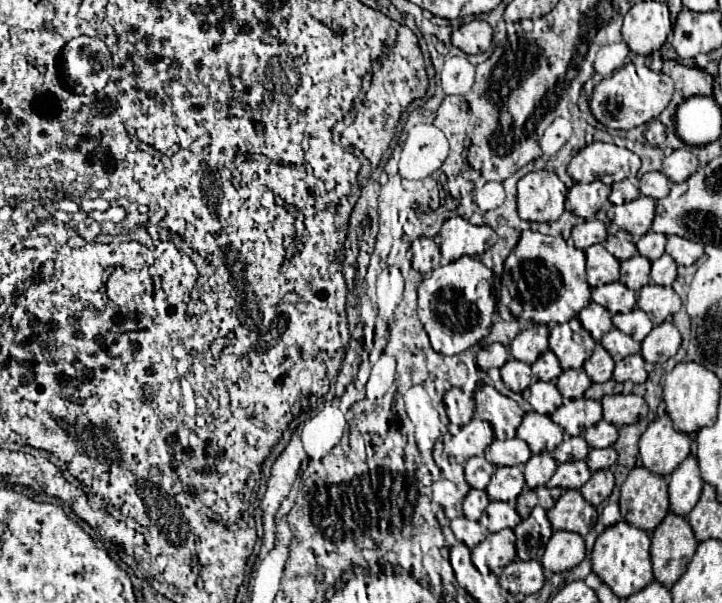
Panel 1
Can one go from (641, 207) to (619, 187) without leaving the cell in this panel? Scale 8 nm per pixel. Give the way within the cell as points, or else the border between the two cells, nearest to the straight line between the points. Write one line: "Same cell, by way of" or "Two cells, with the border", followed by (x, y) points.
Two cells, with the border (613, 205), (622, 205), (626, 202), (634, 201), (641, 195)

